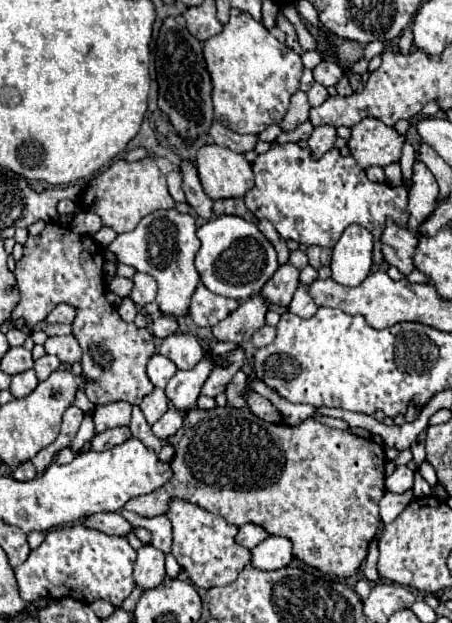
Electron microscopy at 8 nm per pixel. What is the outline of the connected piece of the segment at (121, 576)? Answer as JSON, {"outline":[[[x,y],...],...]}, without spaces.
{"outline":[[[74,523],[48,531],[44,543],[30,551],[28,559],[16,569],[16,579],[20,595],[26,601],[72,597],[82,603],[92,603],[104,599],[114,607],[120,607],[136,585],[132,579],[134,561],[136,551],[126,537],[106,535],[84,523]]]}

